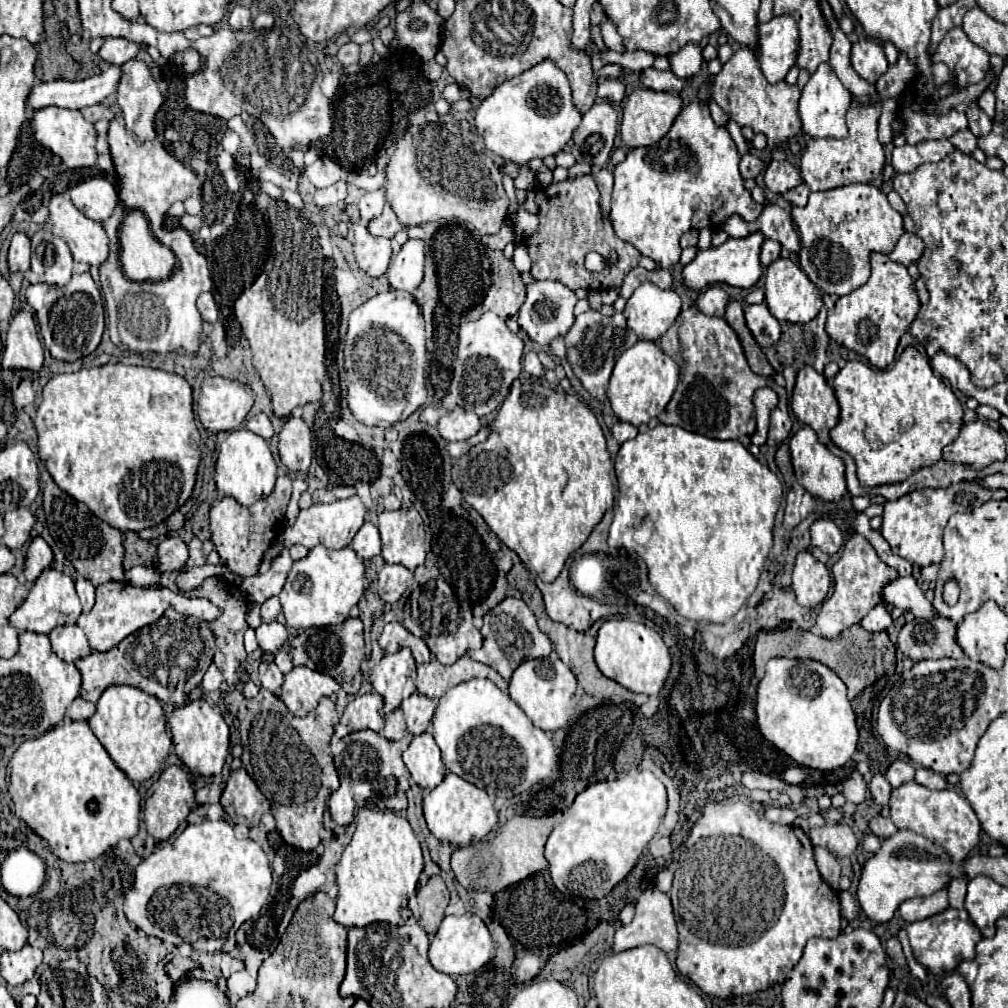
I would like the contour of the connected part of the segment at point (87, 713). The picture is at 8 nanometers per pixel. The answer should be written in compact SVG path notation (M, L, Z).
M76 698L76 700L68 706L66 716L72 718L72 720L82 720L82 722L84 722L84 720L88 720L94 712L96 712L96 704L86 702L86 700L82 700L82 698Z

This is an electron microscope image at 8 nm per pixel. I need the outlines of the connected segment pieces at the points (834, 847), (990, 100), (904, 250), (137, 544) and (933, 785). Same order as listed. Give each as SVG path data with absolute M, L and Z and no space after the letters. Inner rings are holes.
M836 822L836 824L826 824L822 828L814 828L808 832L810 840L814 846L824 846L838 858L850 856L858 848L858 840L848 824Z
M988 90L984 91L982 95L978 98L977 102L980 108L982 108L984 112L986 112L988 117L993 119L995 116L996 103L994 93Z
M904 232L896 244L896 248L888 254L888 258L892 262L898 262L898 264L914 264L920 256L922 256L922 250L924 250L924 242L916 236L916 234L908 234Z
M124 532L124 570L130 570L136 564L156 568L158 566L158 550L154 544L138 538L136 532Z
M916 768L916 782L930 788L930 790L944 790L946 788L946 778L928 770L928 768Z

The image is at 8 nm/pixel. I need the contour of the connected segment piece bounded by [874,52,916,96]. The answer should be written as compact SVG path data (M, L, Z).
M900 54L898 62L888 66L888 72L884 72L876 82L876 96L898 96L916 76L916 64L910 62L908 54Z

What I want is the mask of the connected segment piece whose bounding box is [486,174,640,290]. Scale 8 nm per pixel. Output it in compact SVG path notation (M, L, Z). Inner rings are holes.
M592 174L578 176L578 178L566 178L562 182L554 182L544 188L536 188L536 204L538 204L538 230L530 236L522 234L516 228L516 210L512 210L500 232L492 234L488 238L488 250L504 250L508 242L514 242L516 246L526 246L530 260L532 260L532 276L536 280L558 280L566 284L570 290L586 288L586 290L606 290L606 288L618 288L624 280L624 276L638 266L640 252L630 246L628 242L618 240L612 232L610 222L602 222L600 208L598 208L598 188ZM612 250L618 254L618 258L600 274L592 274L584 270L584 256L590 251L598 252L609 259Z

